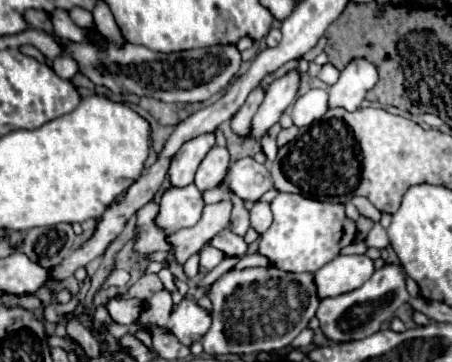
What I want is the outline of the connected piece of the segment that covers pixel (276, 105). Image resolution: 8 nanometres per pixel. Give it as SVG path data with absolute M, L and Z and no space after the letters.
M288 71L284 77L276 79L268 87L262 105L258 107L256 115L252 117L250 137L262 139L270 131L270 127L278 123L284 109L296 99L298 83L300 83L300 75L296 71Z

